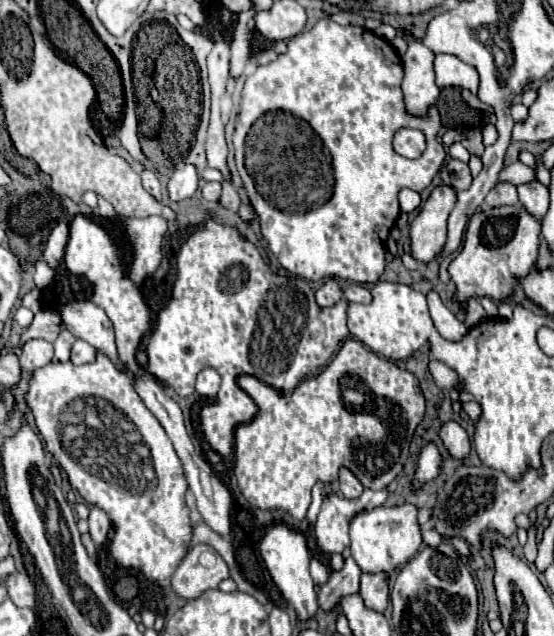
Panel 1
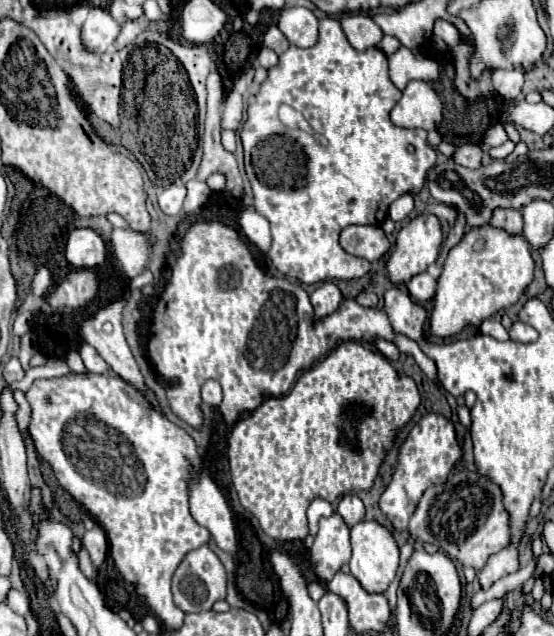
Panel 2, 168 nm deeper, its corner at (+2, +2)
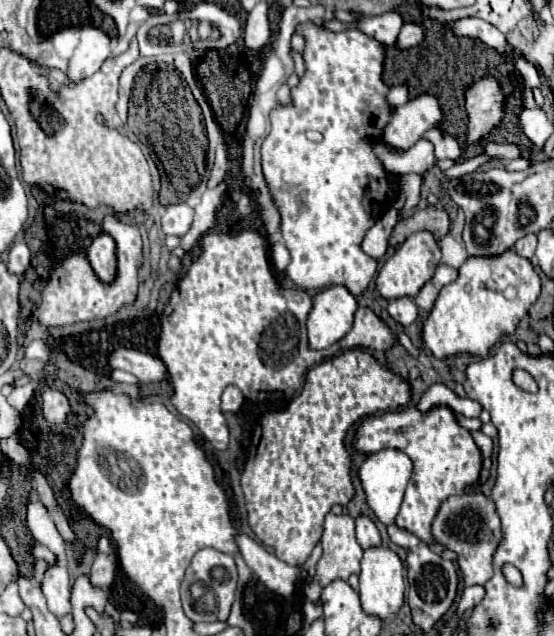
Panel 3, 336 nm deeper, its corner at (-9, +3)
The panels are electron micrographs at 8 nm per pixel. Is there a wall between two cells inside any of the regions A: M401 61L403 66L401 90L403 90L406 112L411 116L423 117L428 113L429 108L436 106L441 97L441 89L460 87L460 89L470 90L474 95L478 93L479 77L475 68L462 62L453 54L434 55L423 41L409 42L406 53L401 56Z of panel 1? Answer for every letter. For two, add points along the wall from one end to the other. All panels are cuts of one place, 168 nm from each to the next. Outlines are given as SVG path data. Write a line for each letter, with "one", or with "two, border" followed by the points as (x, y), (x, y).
A: two, border (435, 55), (432, 63), (434, 80), (441, 88)

